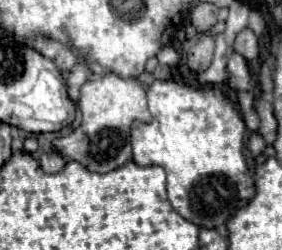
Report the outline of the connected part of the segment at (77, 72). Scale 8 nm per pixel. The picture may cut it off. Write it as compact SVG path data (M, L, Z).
M83 65L73 67L73 69L71 69L71 75L67 75L69 95L71 95L71 99L75 99L75 103L77 103L77 99L79 99L79 87L87 81L87 77L89 77L89 69L83 67Z

